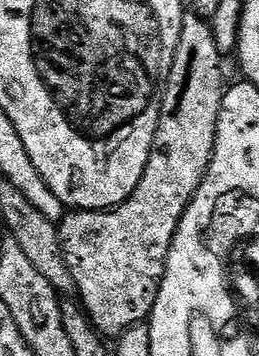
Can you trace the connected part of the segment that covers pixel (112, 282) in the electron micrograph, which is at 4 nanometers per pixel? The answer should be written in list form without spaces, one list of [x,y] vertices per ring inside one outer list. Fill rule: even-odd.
[[[185,16],[182,35],[178,39],[178,51],[174,55],[174,67],[160,99],[160,122],[152,144],[152,154],[146,163],[146,171],[142,171],[138,187],[134,187],[132,194],[121,205],[115,205],[112,209],[72,211],[59,222],[66,267],[70,267],[70,275],[74,275],[76,284],[75,296],[88,314],[92,326],[105,338],[115,339],[130,327],[151,318],[164,278],[164,264],[170,255],[170,243],[178,231],[178,223],[186,207],[196,198],[196,192],[208,174],[208,164],[212,162],[218,115],[226,88],[220,61],[222,54],[216,46],[211,24],[202,17]]]

